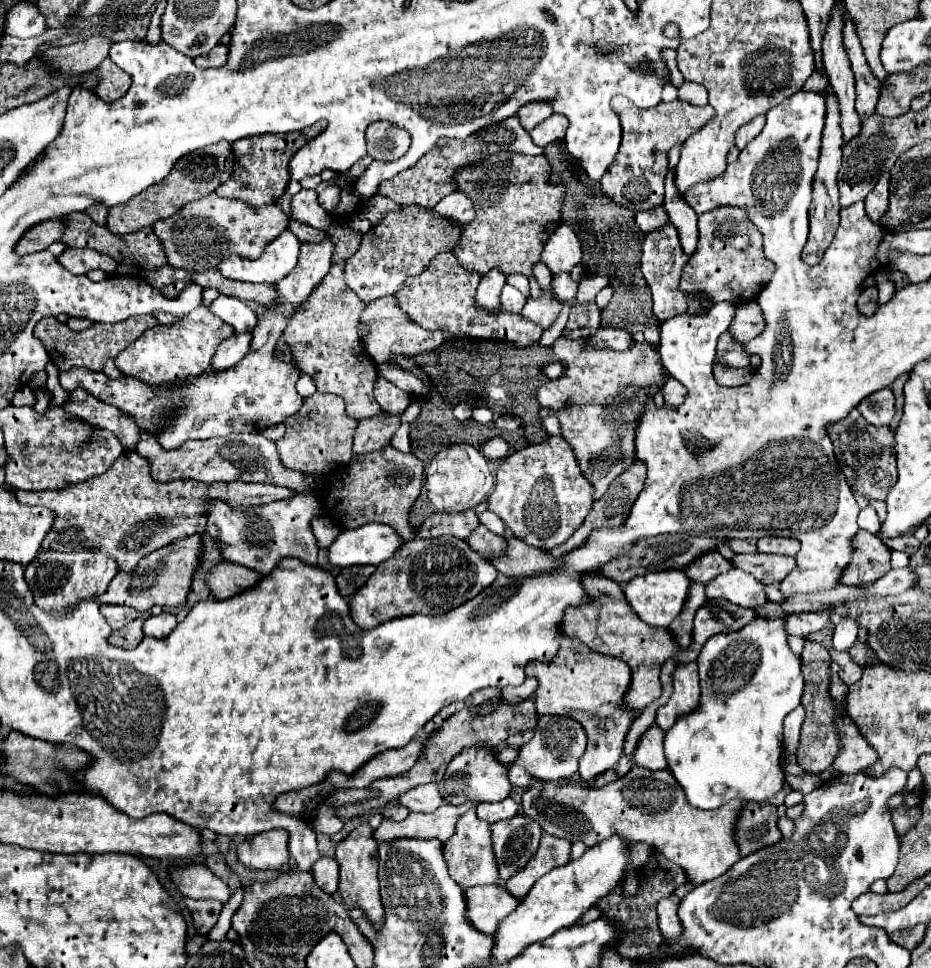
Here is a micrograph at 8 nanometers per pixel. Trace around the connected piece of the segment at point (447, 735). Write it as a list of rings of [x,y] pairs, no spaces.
[[[527,699],[525,703],[519,703],[517,707],[509,707],[509,703],[501,703],[501,707],[497,707],[497,711],[493,711],[493,715],[485,715],[485,719],[481,719],[479,715],[473,715],[473,709],[469,711],[459,711],[457,715],[449,717],[443,721],[443,727],[431,737],[429,747],[425,747],[423,757],[415,763],[413,771],[407,771],[405,775],[393,777],[393,779],[381,779],[377,783],[373,783],[373,789],[379,789],[381,795],[377,799],[369,799],[363,803],[355,803],[355,815],[361,815],[369,809],[377,809],[387,805],[389,801],[397,799],[401,793],[423,785],[423,783],[439,783],[445,775],[445,769],[449,765],[449,761],[459,755],[463,749],[467,747],[489,747],[489,749],[497,749],[505,743],[505,739],[517,731],[525,731],[525,729],[533,729],[537,723],[537,711],[535,711],[535,703],[531,699]]]

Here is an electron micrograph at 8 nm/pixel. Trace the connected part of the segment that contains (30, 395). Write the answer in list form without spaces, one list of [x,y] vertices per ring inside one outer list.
[[[27,385],[13,395],[13,405],[17,405],[17,407],[23,407],[23,405],[31,407],[33,403],[35,403],[35,393]]]

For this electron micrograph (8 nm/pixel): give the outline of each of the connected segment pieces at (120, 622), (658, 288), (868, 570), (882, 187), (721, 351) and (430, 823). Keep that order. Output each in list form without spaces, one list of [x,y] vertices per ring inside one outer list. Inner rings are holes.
[[[101,605],[101,613],[105,615],[105,619],[109,621],[109,625],[113,629],[123,629],[129,621],[133,621],[137,617],[141,617],[141,619],[151,617],[149,611],[141,613],[141,611],[133,609],[133,607],[125,607],[125,605]]]
[[[667,223],[651,233],[645,235],[643,239],[643,255],[641,255],[641,269],[647,279],[647,285],[651,287],[653,293],[653,315],[659,321],[671,319],[675,315],[685,313],[685,305],[689,305],[689,299],[685,299],[685,293],[679,289],[679,279],[685,263],[689,261],[689,255],[681,251],[679,239],[677,239],[677,229],[673,223]]]
[[[859,529],[857,535],[853,537],[853,549],[855,553],[841,573],[843,585],[859,587],[865,583],[873,583],[891,569],[889,565],[891,551],[879,541],[877,535]]]
[[[883,173],[875,185],[875,189],[865,197],[865,211],[873,223],[881,225],[881,217],[885,215],[889,205],[889,173]]]
[[[723,333],[717,341],[717,357],[715,357],[721,365],[725,367],[749,367],[749,355],[745,355],[745,349],[741,343],[733,341],[733,337],[729,333]]]
[[[443,803],[433,813],[411,813],[405,821],[395,823],[391,819],[383,819],[381,825],[373,831],[373,839],[379,843],[389,843],[397,839],[439,839],[447,841],[453,831],[457,819],[477,803],[465,805],[451,805]]]

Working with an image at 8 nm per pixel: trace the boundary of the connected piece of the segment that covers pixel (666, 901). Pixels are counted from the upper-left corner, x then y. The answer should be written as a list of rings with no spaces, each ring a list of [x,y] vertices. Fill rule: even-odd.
[[[673,893],[669,897],[663,897],[663,901],[657,907],[659,929],[663,937],[675,939],[677,935],[681,935],[681,923],[677,923],[677,905],[679,905],[679,897]]]

